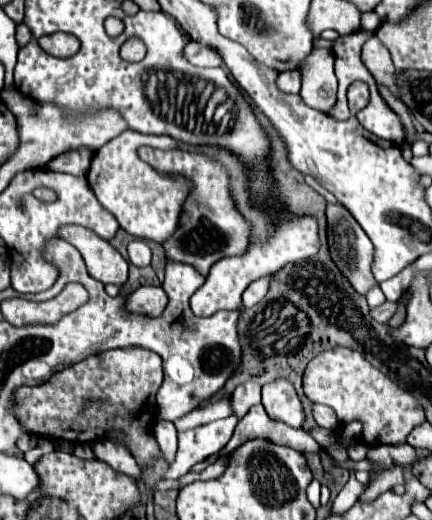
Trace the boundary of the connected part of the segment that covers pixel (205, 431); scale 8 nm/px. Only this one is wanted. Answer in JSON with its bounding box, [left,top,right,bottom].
[165,416,237,478]

